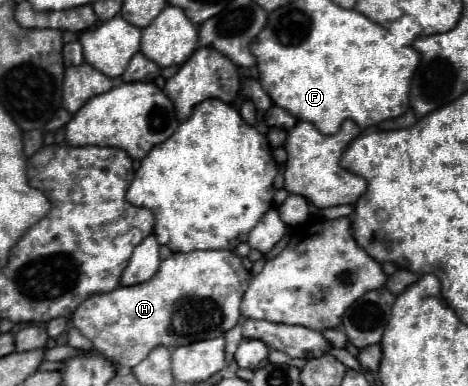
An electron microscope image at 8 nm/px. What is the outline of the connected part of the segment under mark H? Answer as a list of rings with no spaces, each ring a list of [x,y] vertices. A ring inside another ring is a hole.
[[[230,250],[172,254],[156,276],[136,286],[118,286],[106,294],[92,294],[72,314],[74,326],[94,342],[96,352],[120,366],[134,368],[156,346],[184,346],[218,338],[240,320],[240,302],[250,272]]]

